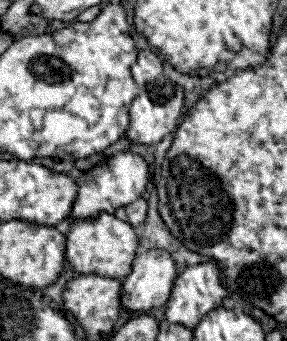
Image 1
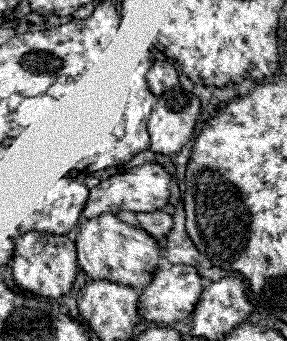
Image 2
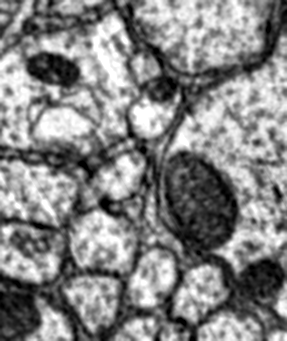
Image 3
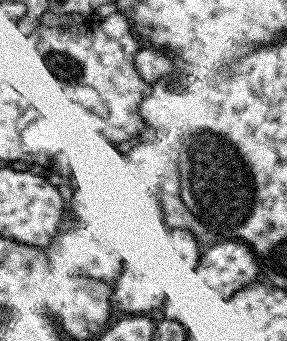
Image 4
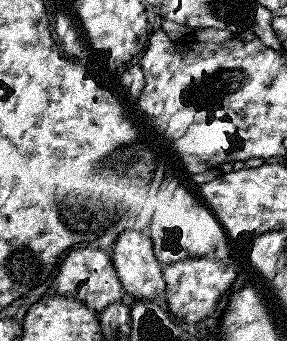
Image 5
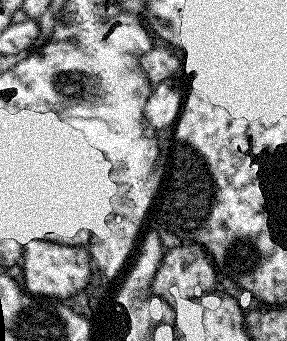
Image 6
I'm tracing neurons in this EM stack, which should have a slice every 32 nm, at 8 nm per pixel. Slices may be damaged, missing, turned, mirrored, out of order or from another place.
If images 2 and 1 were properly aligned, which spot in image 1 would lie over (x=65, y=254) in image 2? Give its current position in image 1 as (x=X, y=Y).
(x=53, y=246)

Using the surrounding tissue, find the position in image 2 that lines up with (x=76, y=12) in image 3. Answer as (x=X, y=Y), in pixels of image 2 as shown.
(x=71, y=9)

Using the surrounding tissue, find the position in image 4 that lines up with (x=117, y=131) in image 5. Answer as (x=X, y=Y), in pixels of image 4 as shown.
(x=224, y=119)

